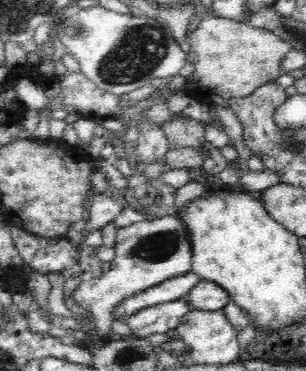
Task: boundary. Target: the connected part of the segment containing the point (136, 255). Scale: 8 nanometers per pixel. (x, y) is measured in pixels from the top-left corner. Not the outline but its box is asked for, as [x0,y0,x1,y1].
[73,211,192,340]

